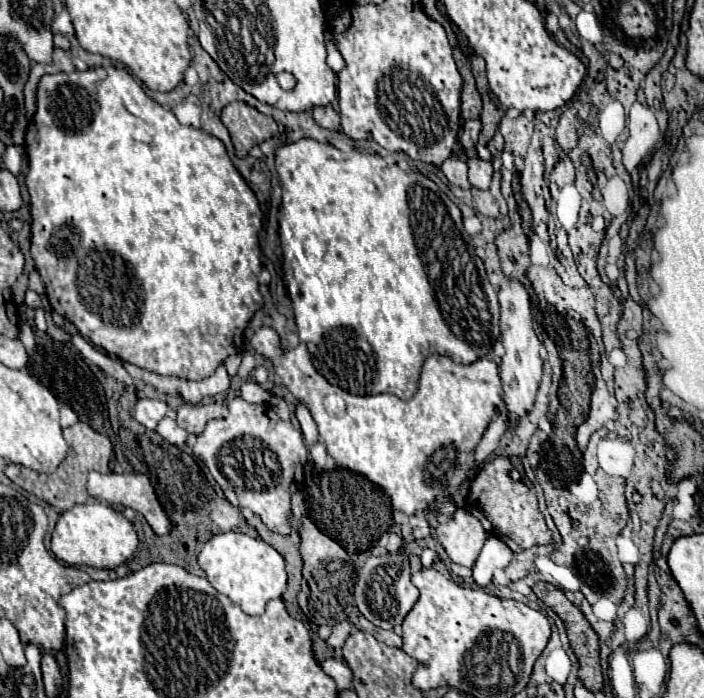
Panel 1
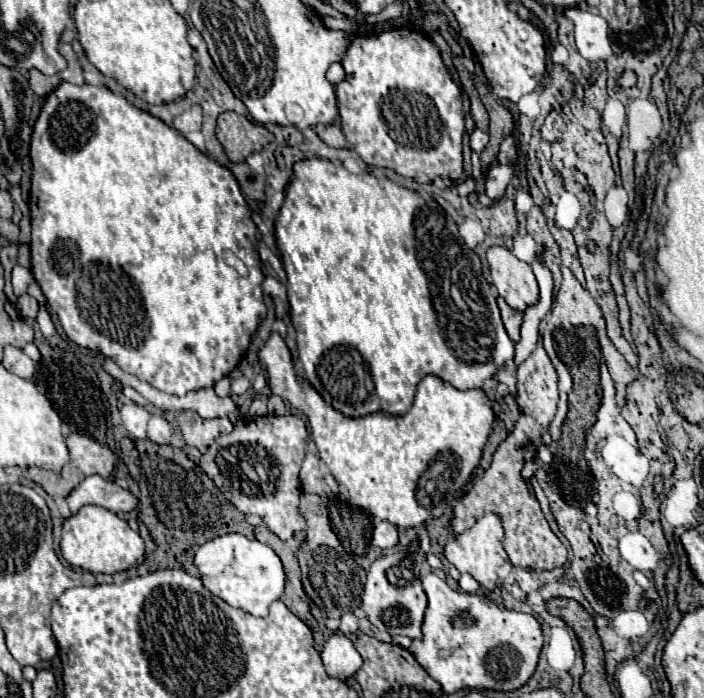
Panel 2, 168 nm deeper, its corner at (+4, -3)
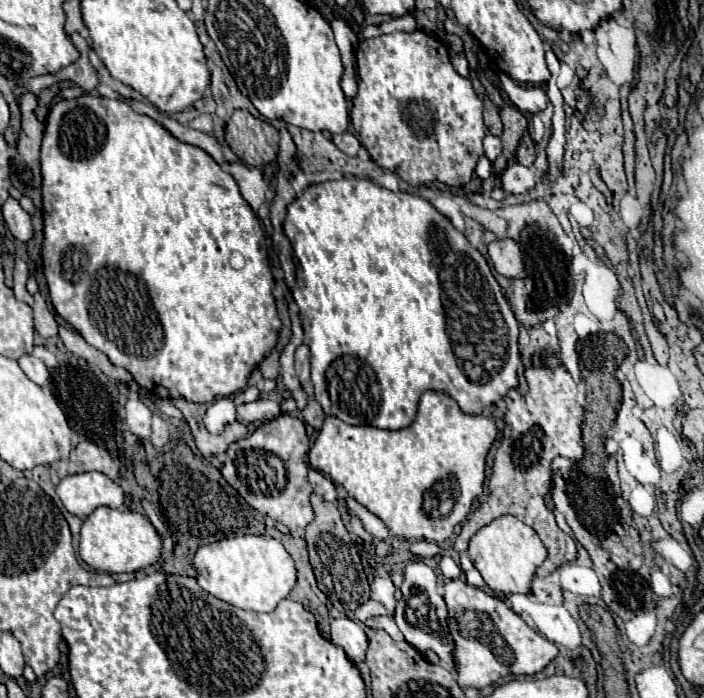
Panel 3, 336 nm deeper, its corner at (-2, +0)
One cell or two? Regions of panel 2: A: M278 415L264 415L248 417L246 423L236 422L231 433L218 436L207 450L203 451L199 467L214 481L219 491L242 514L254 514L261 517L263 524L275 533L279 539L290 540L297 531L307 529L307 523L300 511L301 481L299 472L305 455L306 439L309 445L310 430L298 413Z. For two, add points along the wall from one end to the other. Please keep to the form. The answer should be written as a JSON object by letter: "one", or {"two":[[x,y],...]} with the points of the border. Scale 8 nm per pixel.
{"A":"one"}

